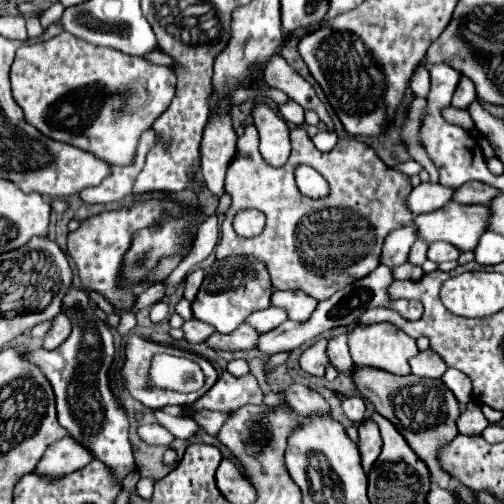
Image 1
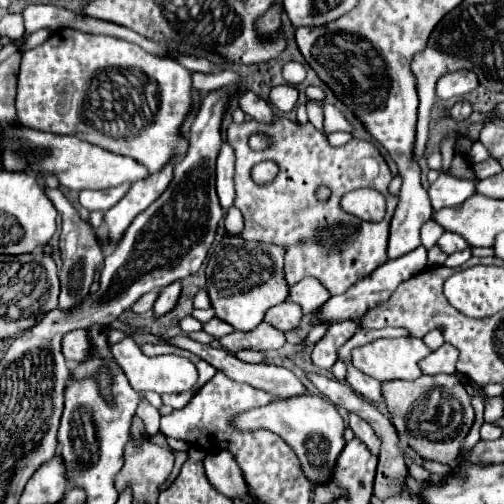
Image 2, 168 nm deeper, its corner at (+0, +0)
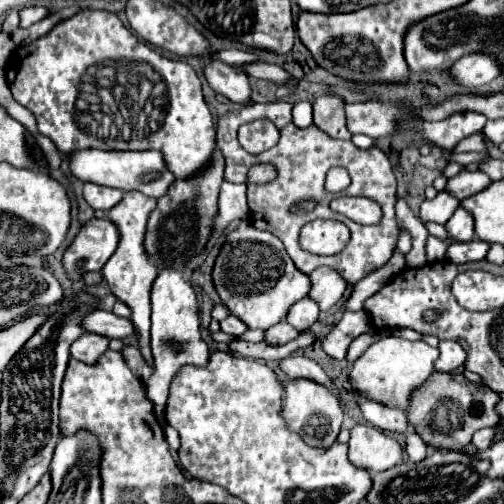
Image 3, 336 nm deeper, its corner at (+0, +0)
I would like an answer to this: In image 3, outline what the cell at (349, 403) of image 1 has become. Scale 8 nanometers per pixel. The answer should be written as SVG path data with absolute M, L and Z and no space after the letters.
M357 424L351 428L349 460L359 468L367 468L369 472L383 472L403 462L403 448L395 438L379 428Z

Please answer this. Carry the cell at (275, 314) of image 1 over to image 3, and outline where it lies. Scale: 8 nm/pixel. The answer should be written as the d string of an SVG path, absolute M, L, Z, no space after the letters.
M301 298L299 302L295 302L289 308L289 312L285 316L285 322L289 322L295 330L303 332L303 330L309 330L317 322L317 316L319 316L317 304L309 298Z

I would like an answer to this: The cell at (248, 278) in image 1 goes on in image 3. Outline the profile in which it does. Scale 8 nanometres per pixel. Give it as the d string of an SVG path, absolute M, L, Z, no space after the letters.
M241 220L239 228L227 234L223 246L219 248L211 278L221 302L229 308L229 312L249 328L261 330L281 322L289 308L309 292L309 276L293 268L281 240L269 232L255 230L249 220Z

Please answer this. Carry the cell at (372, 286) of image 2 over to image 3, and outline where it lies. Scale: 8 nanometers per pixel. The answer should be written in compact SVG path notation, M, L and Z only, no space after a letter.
M429 236L427 238L427 244L425 244L425 254L427 254L427 262L435 262L435 260L443 260L445 258L445 250L447 246L451 244L453 240L439 240L435 236Z

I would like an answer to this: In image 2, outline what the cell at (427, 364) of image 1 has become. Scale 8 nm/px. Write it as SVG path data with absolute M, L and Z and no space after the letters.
M443 344L439 350L431 352L425 360L421 360L421 370L423 374L455 374L455 364L457 364L459 352L451 344Z

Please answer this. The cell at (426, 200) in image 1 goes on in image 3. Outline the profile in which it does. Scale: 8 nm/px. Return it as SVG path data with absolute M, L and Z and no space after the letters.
M461 170L457 176L447 180L445 192L449 192L451 196L455 196L457 200L465 200L477 192L481 192L483 188L487 188L491 184L489 176L485 172L469 172L469 170Z

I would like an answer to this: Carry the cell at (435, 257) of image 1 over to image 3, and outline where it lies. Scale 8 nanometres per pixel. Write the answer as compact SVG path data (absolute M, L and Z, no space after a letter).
M457 208L457 212L445 224L445 230L455 242L469 242L473 240L473 218L463 208Z

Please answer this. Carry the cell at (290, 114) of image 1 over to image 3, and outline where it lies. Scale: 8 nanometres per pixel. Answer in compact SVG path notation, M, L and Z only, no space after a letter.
M297 102L293 106L293 122L299 128L307 128L313 124L313 110L311 110L311 102Z

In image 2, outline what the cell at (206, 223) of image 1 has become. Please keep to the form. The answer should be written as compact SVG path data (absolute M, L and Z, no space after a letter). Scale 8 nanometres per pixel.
M147 292L147 294L143 294L143 296L131 306L131 312L135 312L135 314L145 314L145 312L149 312L149 310L153 308L155 298L157 298L157 292Z

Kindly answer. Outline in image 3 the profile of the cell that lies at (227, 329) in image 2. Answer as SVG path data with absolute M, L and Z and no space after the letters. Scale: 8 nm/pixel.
M227 316L227 318L221 322L221 330L223 330L225 334L231 334L231 336L241 336L241 334L247 330L247 326L245 326L239 318Z

